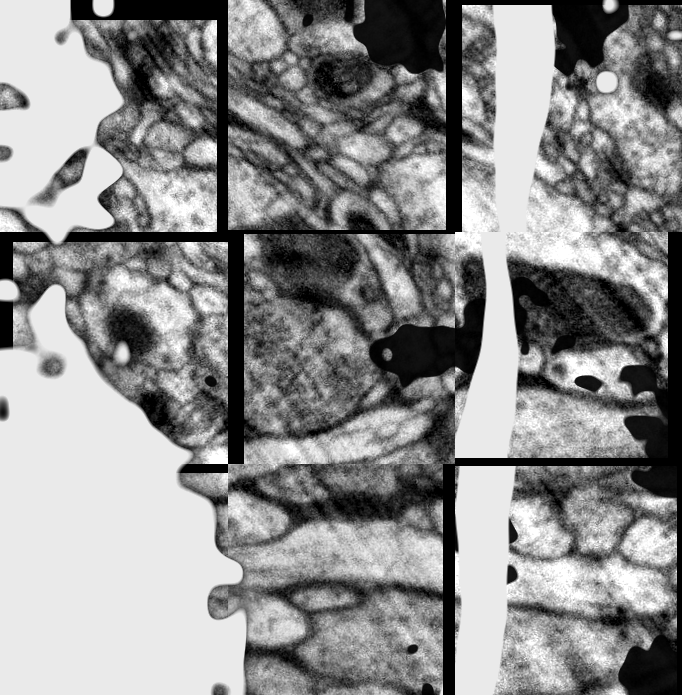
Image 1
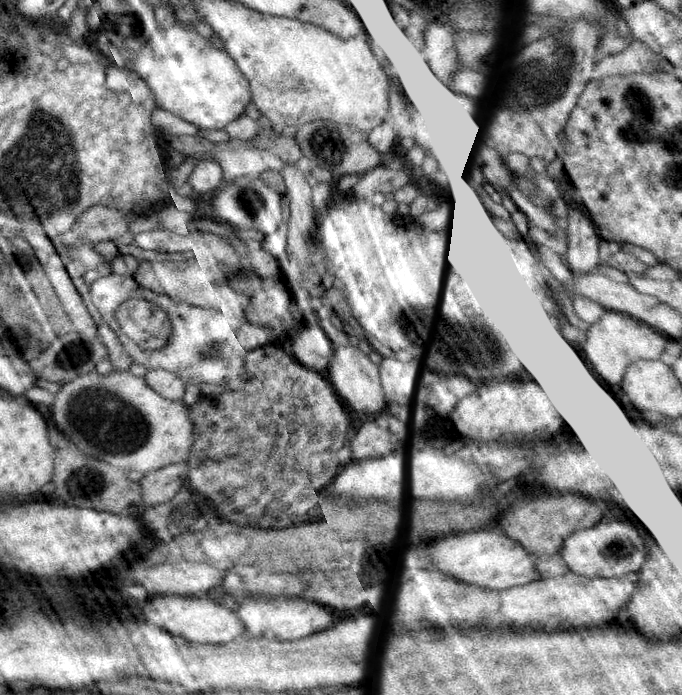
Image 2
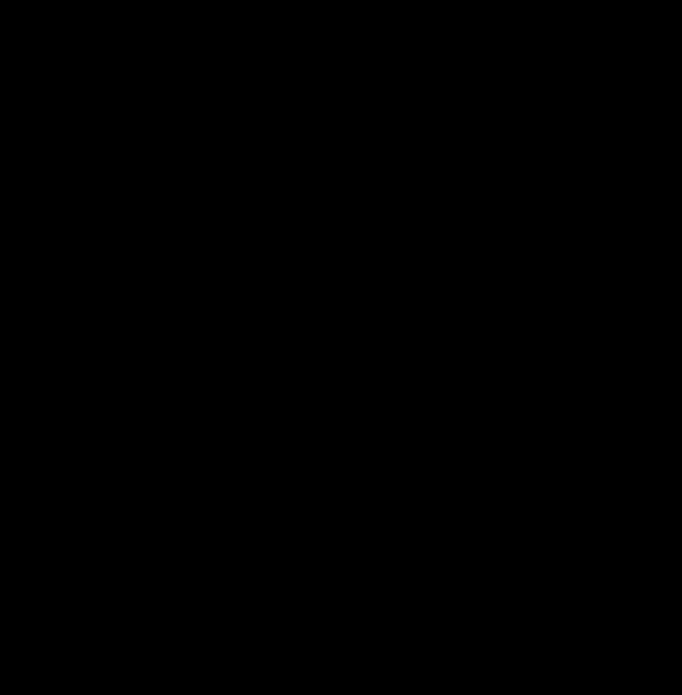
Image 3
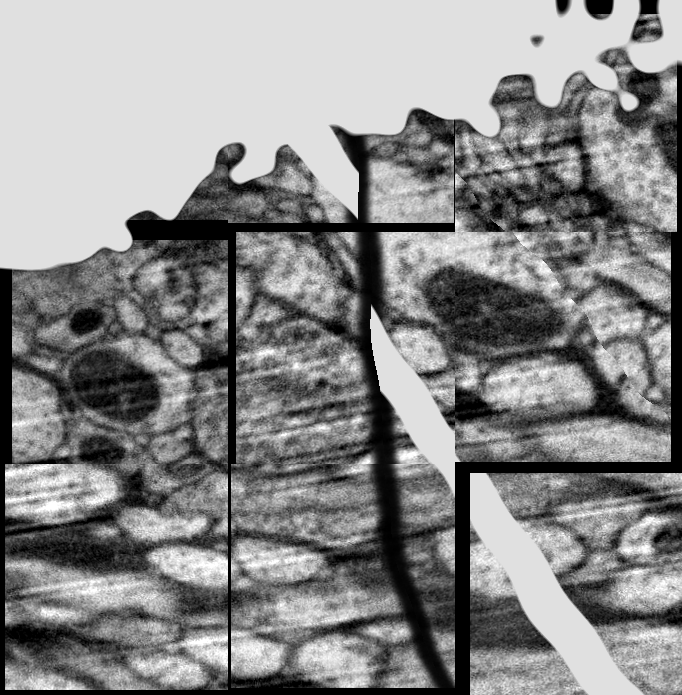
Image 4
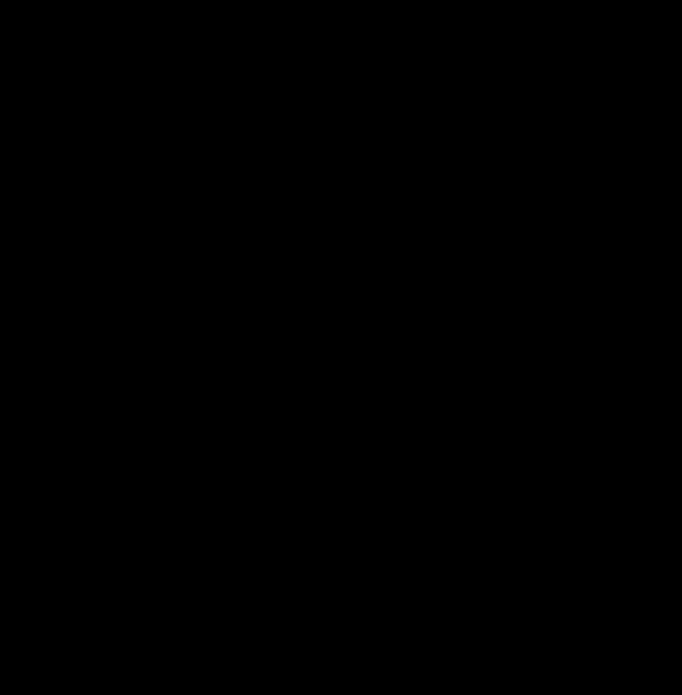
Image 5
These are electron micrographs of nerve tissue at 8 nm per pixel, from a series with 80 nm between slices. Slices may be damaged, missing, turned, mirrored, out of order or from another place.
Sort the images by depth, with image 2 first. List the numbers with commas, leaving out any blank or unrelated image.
2, 4, 1

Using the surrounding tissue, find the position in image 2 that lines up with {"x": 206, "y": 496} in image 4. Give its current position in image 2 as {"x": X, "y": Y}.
{"x": 201, "y": 548}

